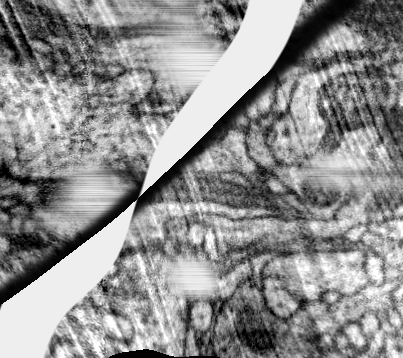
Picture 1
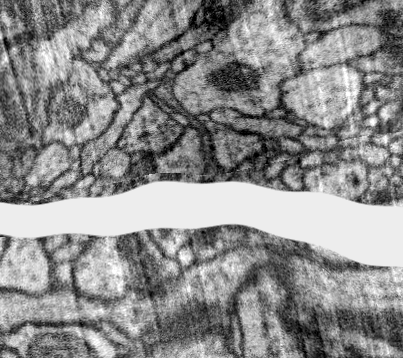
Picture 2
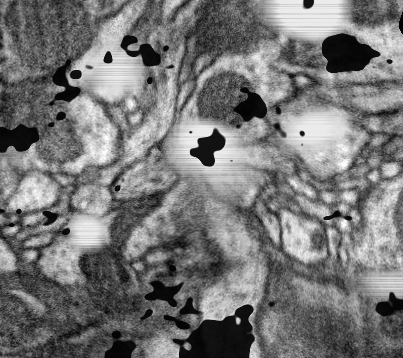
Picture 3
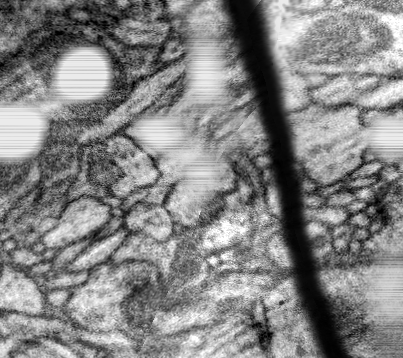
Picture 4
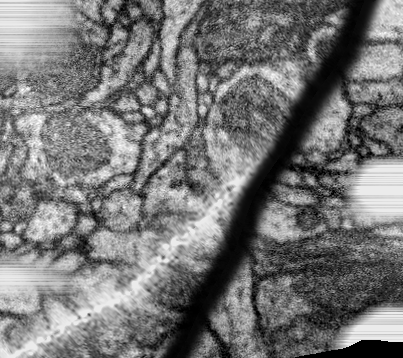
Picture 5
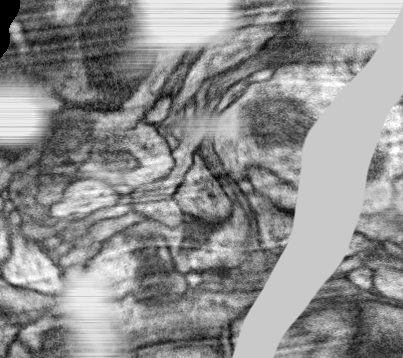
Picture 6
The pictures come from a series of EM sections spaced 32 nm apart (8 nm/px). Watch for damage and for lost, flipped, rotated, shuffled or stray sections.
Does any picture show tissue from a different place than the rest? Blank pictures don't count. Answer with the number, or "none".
1

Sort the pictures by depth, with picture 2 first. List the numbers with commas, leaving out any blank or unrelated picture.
2, 6, 4, 3, 5

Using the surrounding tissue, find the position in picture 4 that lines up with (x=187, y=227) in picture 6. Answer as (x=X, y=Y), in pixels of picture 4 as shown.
(x=180, y=241)

